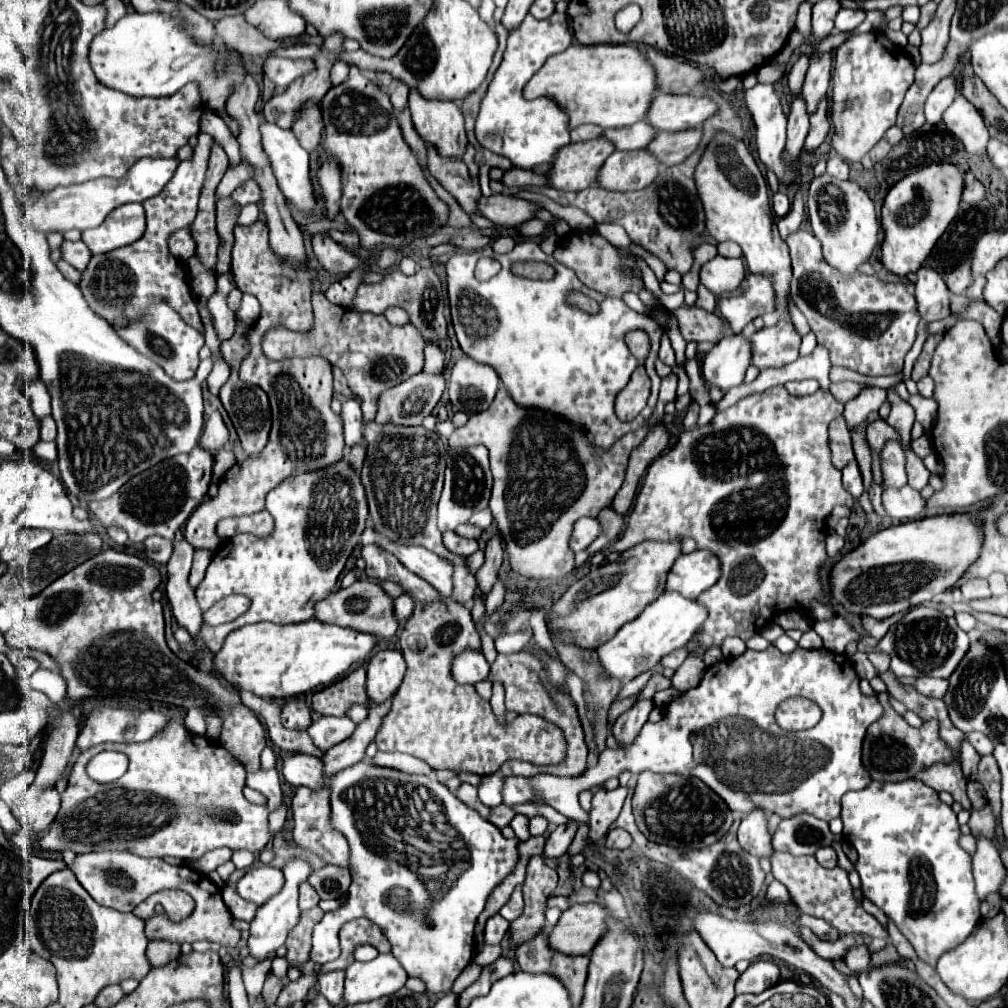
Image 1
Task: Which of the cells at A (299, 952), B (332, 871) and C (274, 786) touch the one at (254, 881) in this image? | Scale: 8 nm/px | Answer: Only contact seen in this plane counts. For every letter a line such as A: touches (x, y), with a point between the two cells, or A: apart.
A: apart
B: apart
C: apart

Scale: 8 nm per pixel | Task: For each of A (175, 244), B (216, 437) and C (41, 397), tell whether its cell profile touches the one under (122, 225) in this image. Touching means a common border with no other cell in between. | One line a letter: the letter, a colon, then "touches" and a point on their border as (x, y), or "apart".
A: apart
B: apart
C: apart

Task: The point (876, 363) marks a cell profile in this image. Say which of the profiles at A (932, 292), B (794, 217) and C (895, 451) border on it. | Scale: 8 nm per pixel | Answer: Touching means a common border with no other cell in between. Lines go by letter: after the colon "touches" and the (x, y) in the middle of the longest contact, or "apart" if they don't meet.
A: touches (916, 303)
B: touches (794, 232)
C: apart

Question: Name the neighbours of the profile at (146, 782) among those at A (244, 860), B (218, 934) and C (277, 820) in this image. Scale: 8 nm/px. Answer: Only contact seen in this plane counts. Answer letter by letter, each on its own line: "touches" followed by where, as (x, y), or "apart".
A: touches (246, 850)
B: touches (120, 851)
C: touches (268, 825)

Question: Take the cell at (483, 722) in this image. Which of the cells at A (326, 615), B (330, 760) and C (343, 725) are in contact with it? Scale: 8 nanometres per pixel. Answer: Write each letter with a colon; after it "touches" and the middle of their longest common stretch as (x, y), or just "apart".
A: touches (370, 579)
B: touches (383, 718)
C: apart

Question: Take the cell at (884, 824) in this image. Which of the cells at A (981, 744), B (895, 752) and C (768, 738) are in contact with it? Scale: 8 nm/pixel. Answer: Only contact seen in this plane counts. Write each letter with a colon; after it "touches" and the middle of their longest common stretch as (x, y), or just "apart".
A: apart
B: touches (892, 782)
C: touches (850, 791)

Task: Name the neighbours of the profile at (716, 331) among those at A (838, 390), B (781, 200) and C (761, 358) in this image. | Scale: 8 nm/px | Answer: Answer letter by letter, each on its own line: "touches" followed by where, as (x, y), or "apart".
A: apart
B: apart
C: apart

